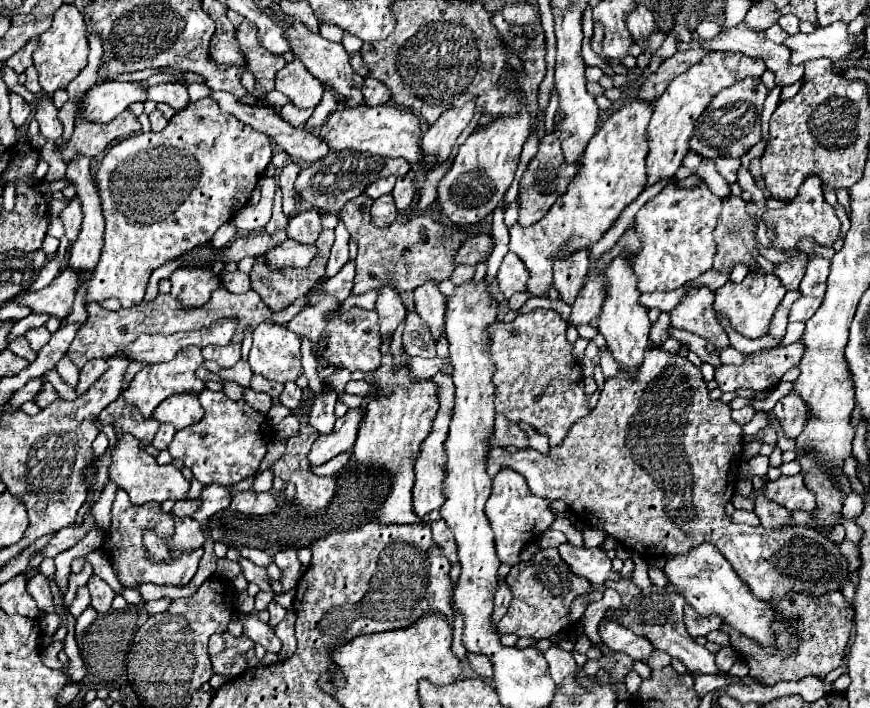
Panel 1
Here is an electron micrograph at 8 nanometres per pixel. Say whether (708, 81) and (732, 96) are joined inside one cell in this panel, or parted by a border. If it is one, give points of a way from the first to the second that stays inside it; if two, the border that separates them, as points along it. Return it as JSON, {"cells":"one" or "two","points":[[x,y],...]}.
{"cells":"two","points":[[692,136],[696,120],[702,115],[702,112],[705,112],[706,106],[710,104],[718,92],[731,86],[738,80],[749,77],[761,78]]}

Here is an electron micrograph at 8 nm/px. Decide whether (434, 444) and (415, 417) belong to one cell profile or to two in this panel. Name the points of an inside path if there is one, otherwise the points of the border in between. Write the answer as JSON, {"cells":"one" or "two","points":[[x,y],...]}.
{"cells":"two","points":[[415,479],[414,464],[418,459],[419,451],[421,451],[422,442],[430,435],[434,418],[440,409],[438,398],[439,386]]}

